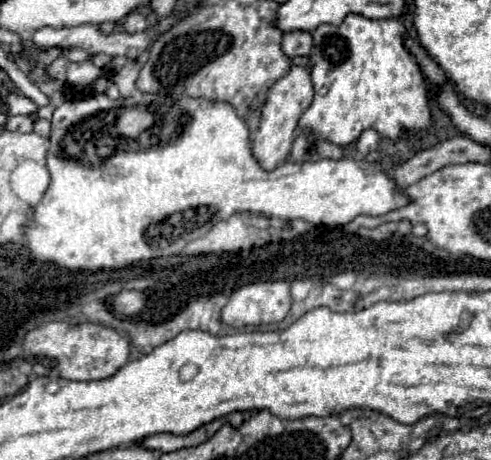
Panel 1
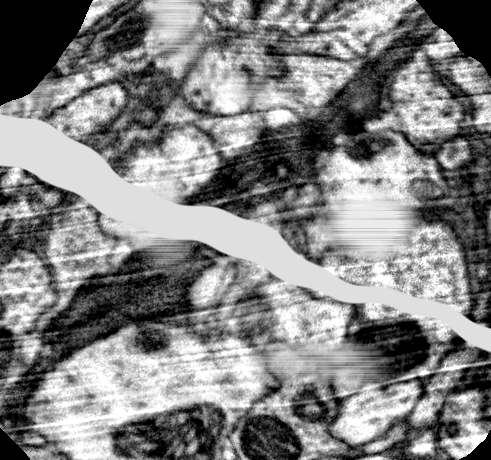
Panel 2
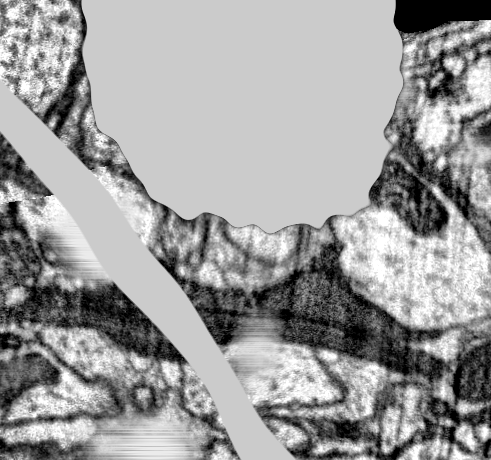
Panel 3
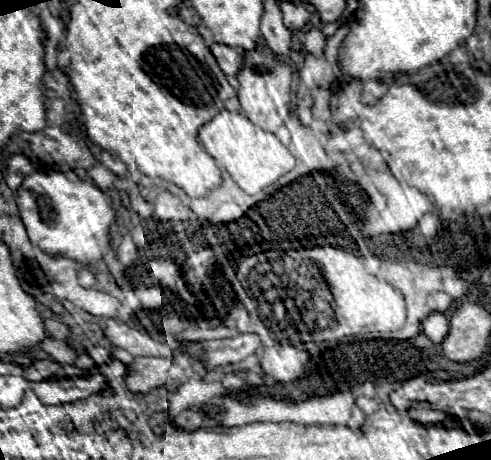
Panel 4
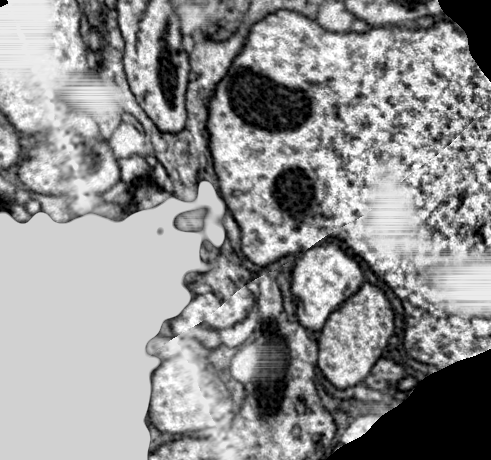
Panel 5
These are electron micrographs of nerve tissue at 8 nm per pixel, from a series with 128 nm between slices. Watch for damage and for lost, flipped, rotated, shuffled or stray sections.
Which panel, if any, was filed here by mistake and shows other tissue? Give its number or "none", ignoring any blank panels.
5

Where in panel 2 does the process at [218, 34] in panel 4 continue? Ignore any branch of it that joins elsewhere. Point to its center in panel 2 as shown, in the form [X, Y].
[371, 410]

